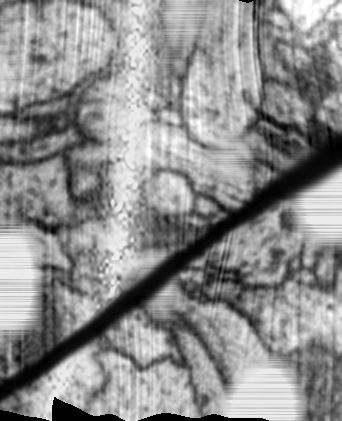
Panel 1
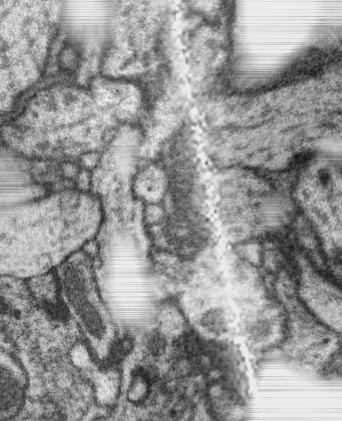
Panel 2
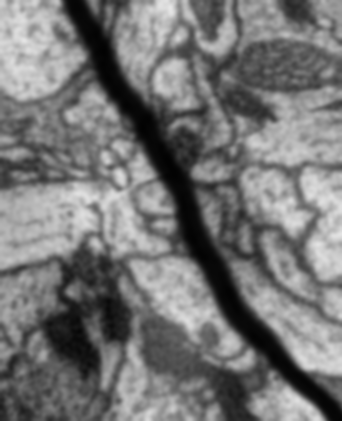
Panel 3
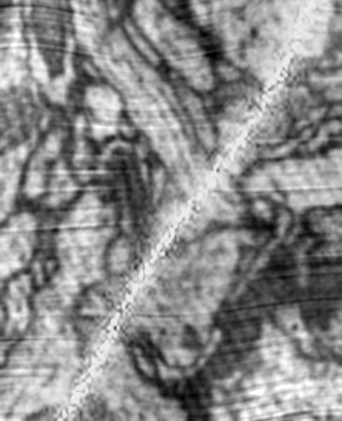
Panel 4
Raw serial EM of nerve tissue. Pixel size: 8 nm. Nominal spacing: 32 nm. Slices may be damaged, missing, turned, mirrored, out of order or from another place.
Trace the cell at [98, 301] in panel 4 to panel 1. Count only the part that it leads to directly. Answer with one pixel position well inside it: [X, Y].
[192, 278]

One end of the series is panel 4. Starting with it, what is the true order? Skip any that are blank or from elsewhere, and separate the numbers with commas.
4, 3, 1, 2

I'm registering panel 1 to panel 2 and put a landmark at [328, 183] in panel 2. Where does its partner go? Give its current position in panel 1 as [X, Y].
[123, 332]

